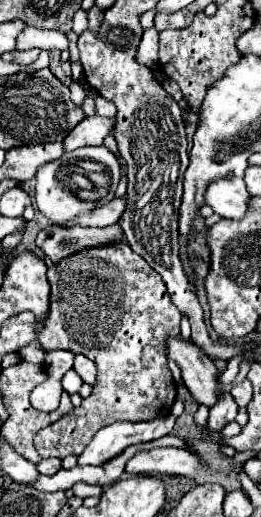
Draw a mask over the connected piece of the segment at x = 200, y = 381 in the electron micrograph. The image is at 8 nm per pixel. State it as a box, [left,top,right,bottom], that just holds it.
[167,336,217,406]

